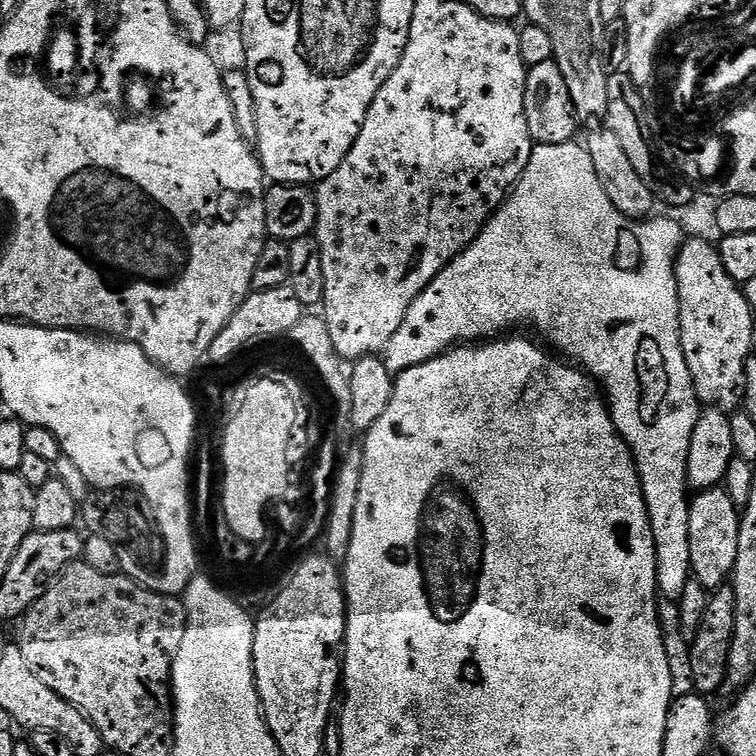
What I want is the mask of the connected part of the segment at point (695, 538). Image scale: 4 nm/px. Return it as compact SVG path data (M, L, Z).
M723 487L697 491L690 500L690 562L695 579L707 590L715 590L731 577L738 558L741 513Z

